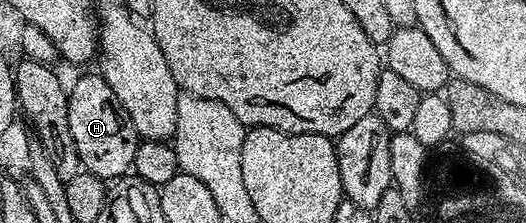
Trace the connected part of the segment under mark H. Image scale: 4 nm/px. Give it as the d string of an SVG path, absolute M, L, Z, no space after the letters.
M98 72L87 73L70 82L67 106L69 135L73 135L80 166L86 172L104 179L128 176L132 172L141 138L133 127L133 119L129 119L125 107L121 107L121 99L113 95L113 87L109 87Z

